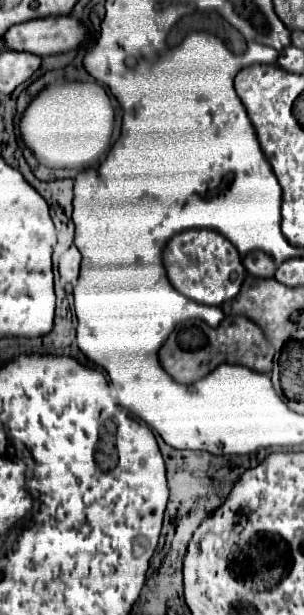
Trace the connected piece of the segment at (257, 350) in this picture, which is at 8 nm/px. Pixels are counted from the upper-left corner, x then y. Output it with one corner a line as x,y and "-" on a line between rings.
241,315
225,317
217,329
211,329
207,323
199,319
179,323
159,351
159,361
163,369
183,385
191,385
199,381
221,363
245,365
253,371
269,373
273,367
273,357
275,357
275,349
265,339
263,331
253,321

